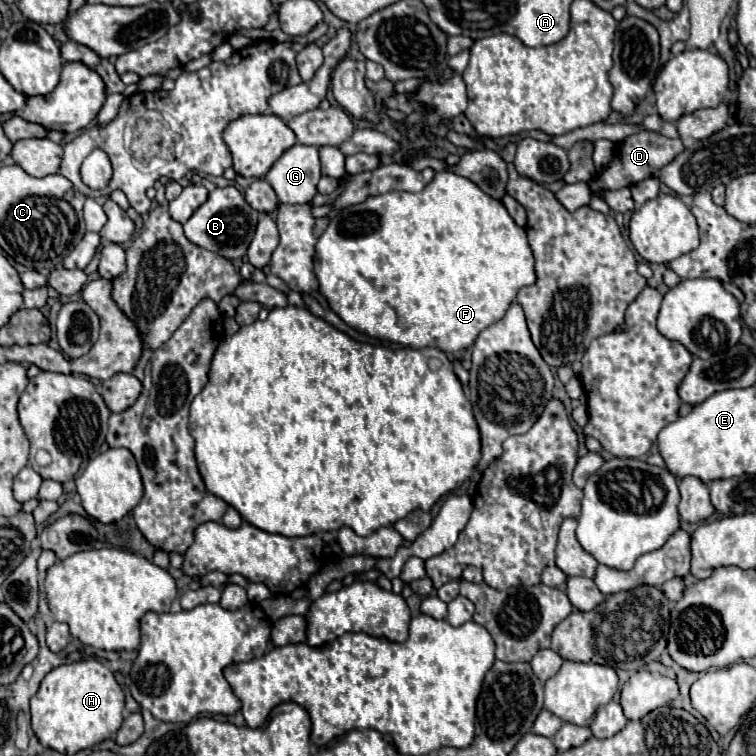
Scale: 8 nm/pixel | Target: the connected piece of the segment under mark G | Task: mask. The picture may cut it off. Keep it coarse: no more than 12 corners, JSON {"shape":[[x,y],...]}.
{"shape":[[294,144],[264,178],[282,204],[310,202],[318,148]]}

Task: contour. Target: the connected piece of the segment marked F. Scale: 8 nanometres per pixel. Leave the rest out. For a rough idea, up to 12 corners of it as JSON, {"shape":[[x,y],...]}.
{"shape":[[468,178],[344,208],[320,294],[370,338],[470,348],[536,282]]}

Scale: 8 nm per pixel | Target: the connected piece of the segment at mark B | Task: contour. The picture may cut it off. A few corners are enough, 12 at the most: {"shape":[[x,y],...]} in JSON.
{"shape":[[236,186],[208,194],[184,224],[200,248],[246,254],[258,212]]}

